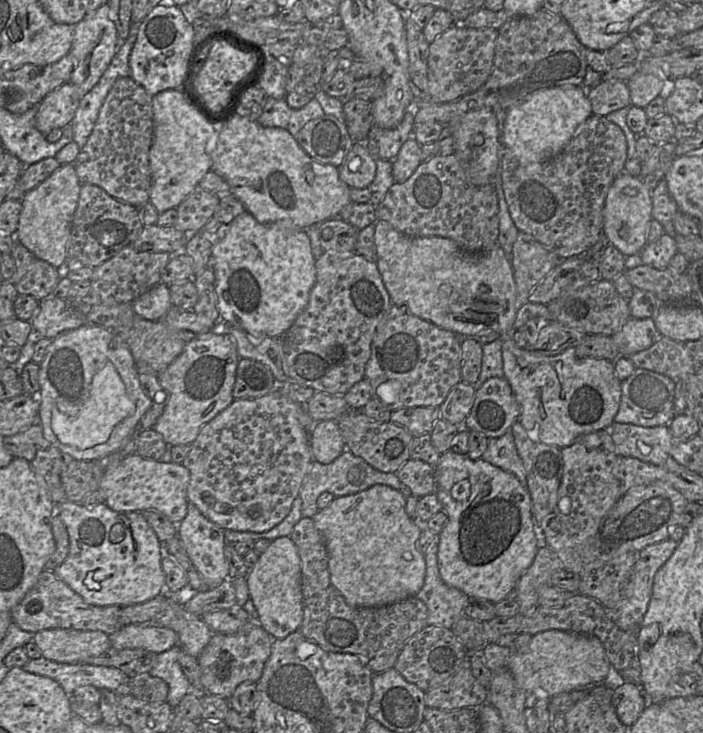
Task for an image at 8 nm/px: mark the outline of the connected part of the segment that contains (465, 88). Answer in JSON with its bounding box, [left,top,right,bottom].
[424,24,497,104]

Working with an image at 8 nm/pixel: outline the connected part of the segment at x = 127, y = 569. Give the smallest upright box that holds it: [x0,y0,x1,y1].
[53,501,165,607]

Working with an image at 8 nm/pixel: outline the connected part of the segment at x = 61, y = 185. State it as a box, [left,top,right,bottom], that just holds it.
[14,164,81,269]

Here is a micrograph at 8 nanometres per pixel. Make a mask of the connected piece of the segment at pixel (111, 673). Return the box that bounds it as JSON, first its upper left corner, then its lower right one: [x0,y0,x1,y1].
[22,656,128,696]

